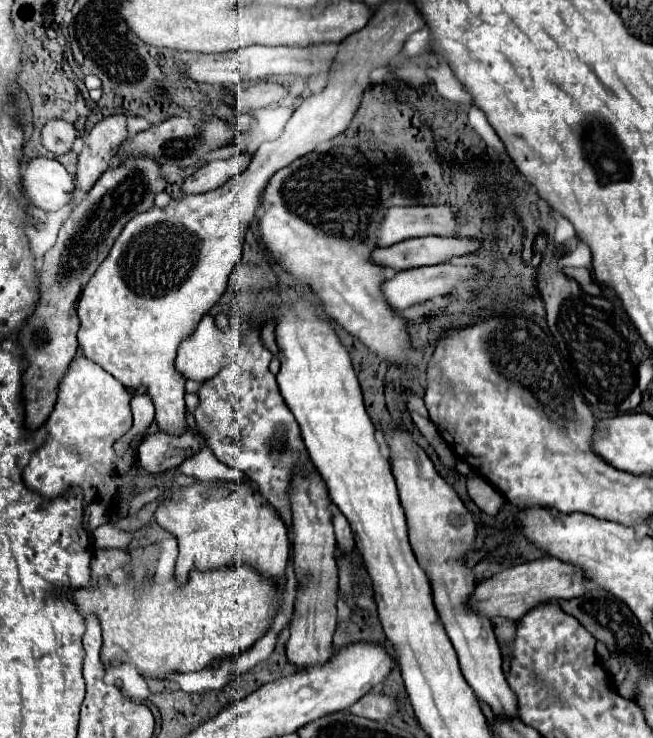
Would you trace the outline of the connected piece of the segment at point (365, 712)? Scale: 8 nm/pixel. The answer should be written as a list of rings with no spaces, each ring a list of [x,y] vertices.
[[[366,694],[358,702],[354,702],[354,706],[350,706],[348,710],[354,716],[362,716],[362,718],[370,718],[370,720],[380,720],[380,718],[392,716],[396,712],[396,706],[394,706],[394,700],[388,698],[388,696]]]

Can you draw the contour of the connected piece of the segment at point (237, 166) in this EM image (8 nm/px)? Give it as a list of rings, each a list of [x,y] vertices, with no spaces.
[[[236,154],[228,160],[214,160],[206,166],[198,168],[192,176],[188,176],[182,184],[184,194],[204,194],[220,188],[238,172],[242,172],[250,164],[250,154]]]

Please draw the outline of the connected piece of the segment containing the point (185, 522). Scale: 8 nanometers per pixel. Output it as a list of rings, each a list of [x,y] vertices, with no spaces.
[[[212,480],[184,486],[158,504],[154,520],[178,538],[180,556],[176,562],[176,578],[180,582],[186,582],[190,566],[196,570],[212,570],[218,566],[250,564],[272,580],[284,576],[290,554],[288,528],[276,510],[270,510],[258,494],[248,482]]]

